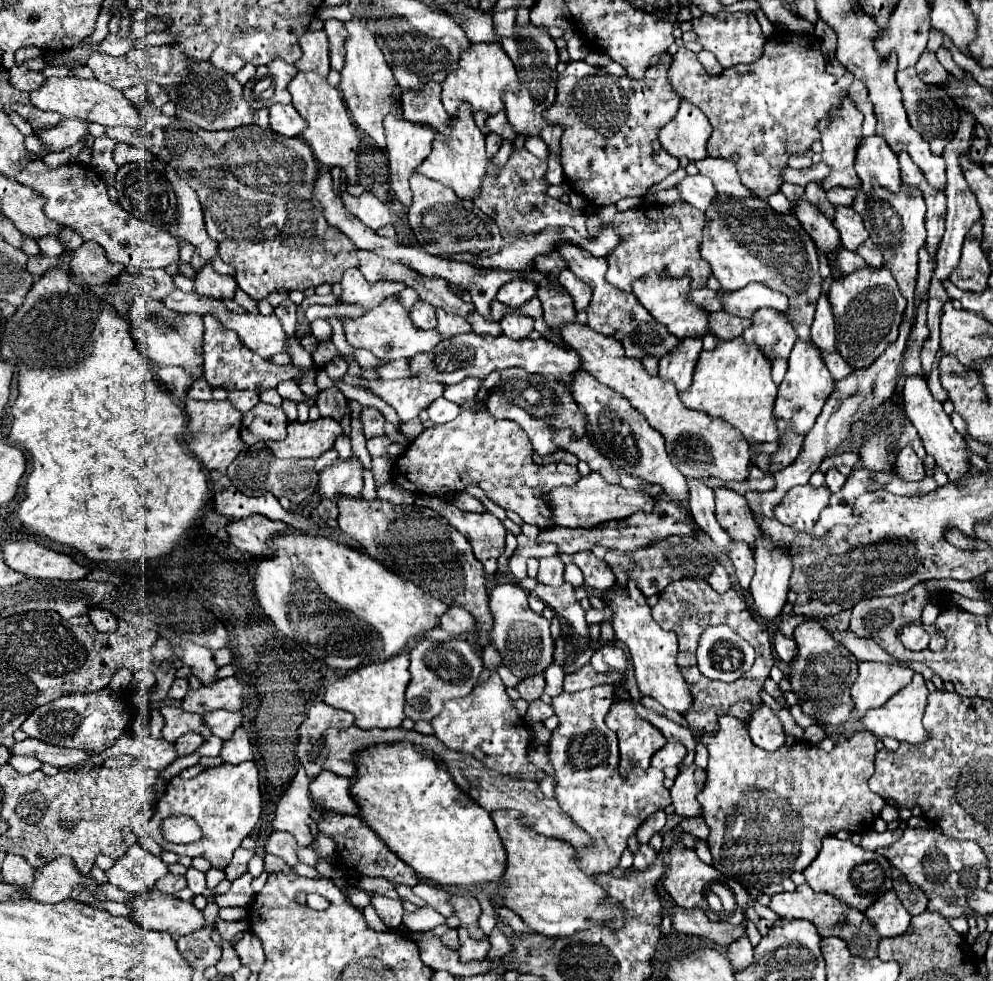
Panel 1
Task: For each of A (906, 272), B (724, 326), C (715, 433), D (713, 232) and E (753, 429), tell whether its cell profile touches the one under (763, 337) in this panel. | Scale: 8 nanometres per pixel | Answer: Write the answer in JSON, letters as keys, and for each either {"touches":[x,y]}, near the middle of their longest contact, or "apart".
{"A":"apart","B":{"touches":[747,327]},"C":"apart","D":{"touches":[791,324]},"E":{"touches":[758,348]}}

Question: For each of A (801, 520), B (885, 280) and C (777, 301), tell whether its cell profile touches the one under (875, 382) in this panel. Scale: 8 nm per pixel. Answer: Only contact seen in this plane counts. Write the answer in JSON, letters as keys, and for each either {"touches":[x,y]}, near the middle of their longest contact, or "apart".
{"A":{"touches":[785,495]},"B":{"touches":[885,349]},"C":"apart"}

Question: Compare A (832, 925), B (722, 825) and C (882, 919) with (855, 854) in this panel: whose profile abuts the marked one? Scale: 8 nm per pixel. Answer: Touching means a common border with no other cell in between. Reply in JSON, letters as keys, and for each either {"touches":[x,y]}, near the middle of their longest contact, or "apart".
{"A":{"touches":[834,896]},"B":{"touches":[817,851]},"C":{"touches":[878,898]}}

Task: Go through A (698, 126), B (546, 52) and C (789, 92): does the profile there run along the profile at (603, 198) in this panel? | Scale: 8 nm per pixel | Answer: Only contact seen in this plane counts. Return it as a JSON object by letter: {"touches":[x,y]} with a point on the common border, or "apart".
{"A":{"touches":[661,128]},"B":{"touches":[556,125]},"C":{"touches":[672,82]}}

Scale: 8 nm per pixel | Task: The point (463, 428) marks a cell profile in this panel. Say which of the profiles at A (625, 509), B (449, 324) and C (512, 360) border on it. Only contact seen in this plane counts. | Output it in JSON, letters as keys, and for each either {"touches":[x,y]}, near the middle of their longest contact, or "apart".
{"A":{"touches":[550,490]},"B":"apart","C":"apart"}

